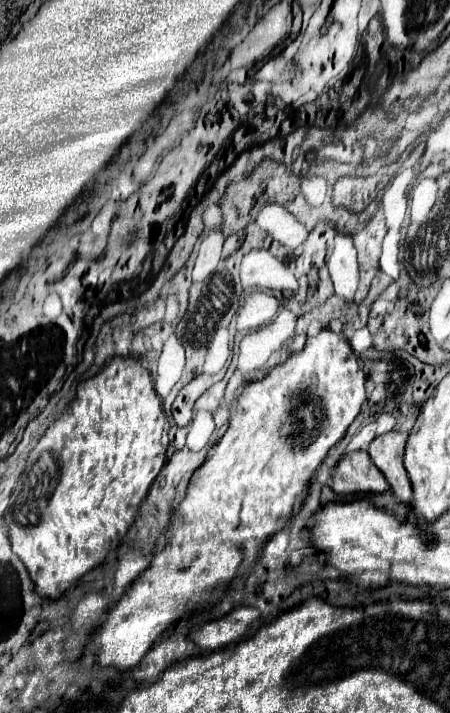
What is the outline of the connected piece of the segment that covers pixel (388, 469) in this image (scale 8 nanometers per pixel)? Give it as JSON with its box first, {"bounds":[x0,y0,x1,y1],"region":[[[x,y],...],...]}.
{"bounds":[368,431,412,503],"region":[[[390,431],[390,433],[376,437],[368,447],[368,453],[370,453],[374,465],[382,471],[382,475],[390,483],[392,493],[402,503],[408,503],[412,497],[410,479],[408,479],[408,473],[402,463],[407,438],[408,433]]]}

